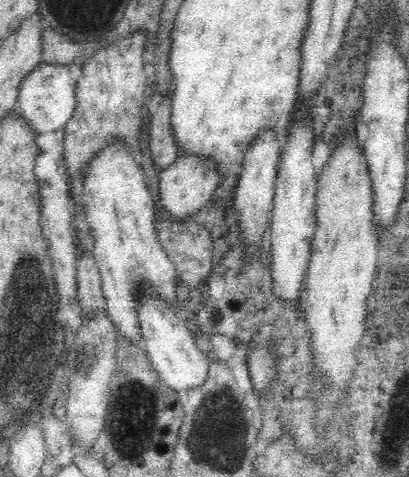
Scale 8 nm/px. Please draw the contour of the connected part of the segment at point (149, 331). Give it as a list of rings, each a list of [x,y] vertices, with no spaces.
[[[150,295],[140,303],[142,306],[138,310],[138,317],[142,327],[142,348],[147,352],[150,358],[149,365],[157,372],[161,383],[183,397],[190,390],[204,386],[204,382],[208,380],[210,362],[206,354],[198,349],[195,343],[196,335],[184,325],[177,308],[171,308],[165,302],[154,300]]]

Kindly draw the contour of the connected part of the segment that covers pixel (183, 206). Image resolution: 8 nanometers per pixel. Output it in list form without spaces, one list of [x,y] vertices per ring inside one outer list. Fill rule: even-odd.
[[[182,150],[176,160],[160,172],[157,196],[162,207],[166,208],[172,216],[176,216],[177,220],[192,217],[198,210],[204,208],[204,203],[207,203],[214,194],[221,178],[221,165],[211,156]]]

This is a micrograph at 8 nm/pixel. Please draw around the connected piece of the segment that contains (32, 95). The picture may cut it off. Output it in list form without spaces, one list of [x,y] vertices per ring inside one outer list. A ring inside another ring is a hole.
[[[40,63],[20,84],[20,96],[14,106],[16,113],[22,113],[38,134],[62,129],[74,116],[78,99],[76,99],[76,73],[68,65]]]

